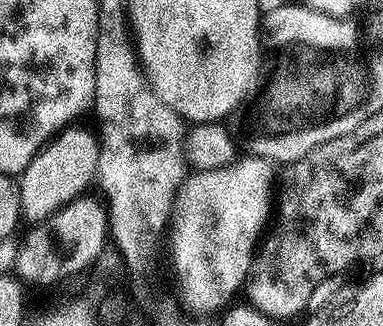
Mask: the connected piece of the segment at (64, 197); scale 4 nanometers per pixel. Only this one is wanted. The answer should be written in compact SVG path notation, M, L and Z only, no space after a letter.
M84 125L65 127L45 143L44 148L32 158L30 165L20 172L20 213L28 223L35 225L62 210L68 203L81 198L88 186L93 186L98 169L99 138Z

